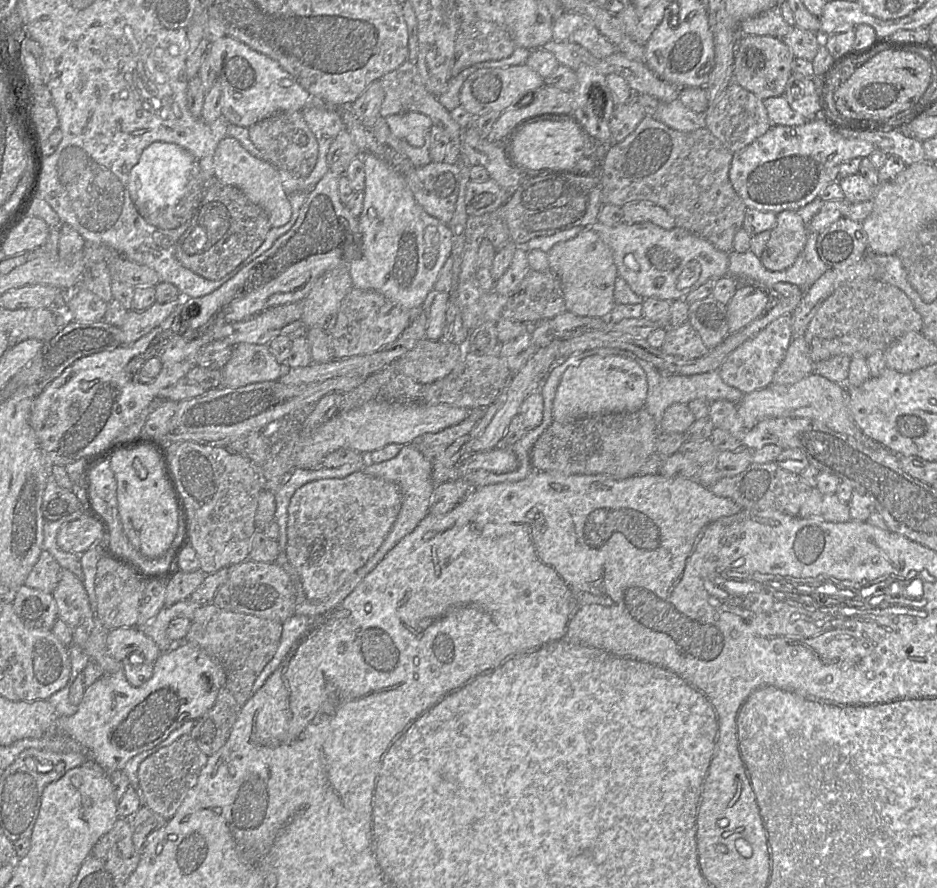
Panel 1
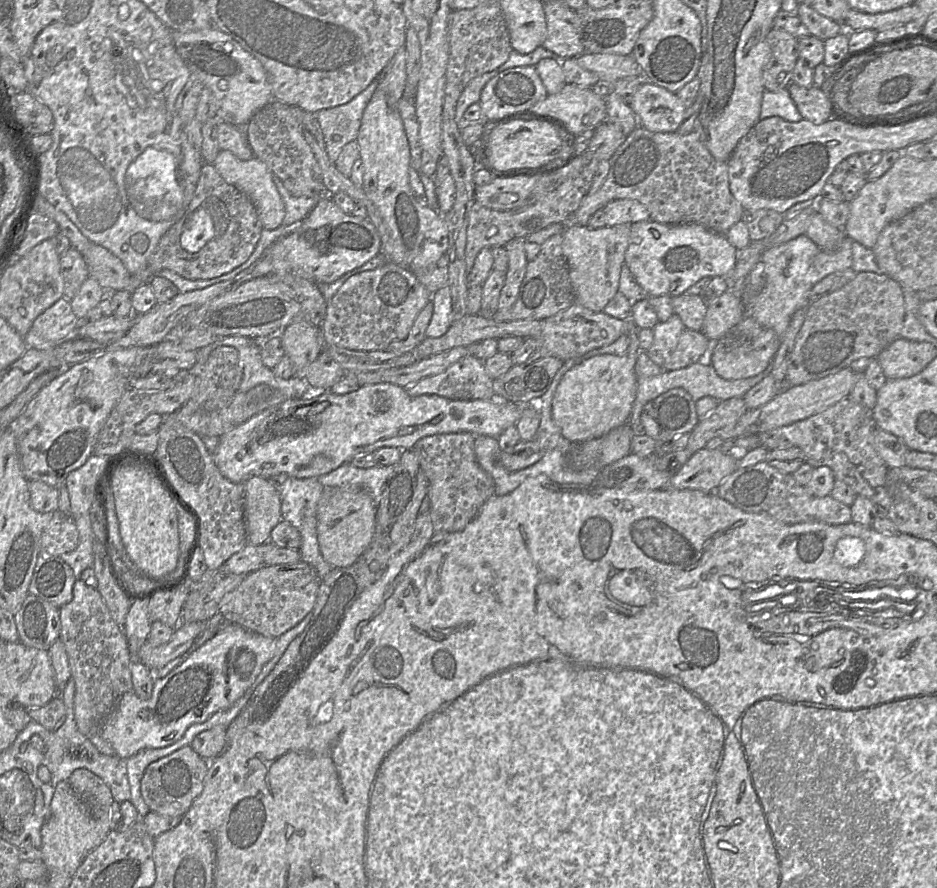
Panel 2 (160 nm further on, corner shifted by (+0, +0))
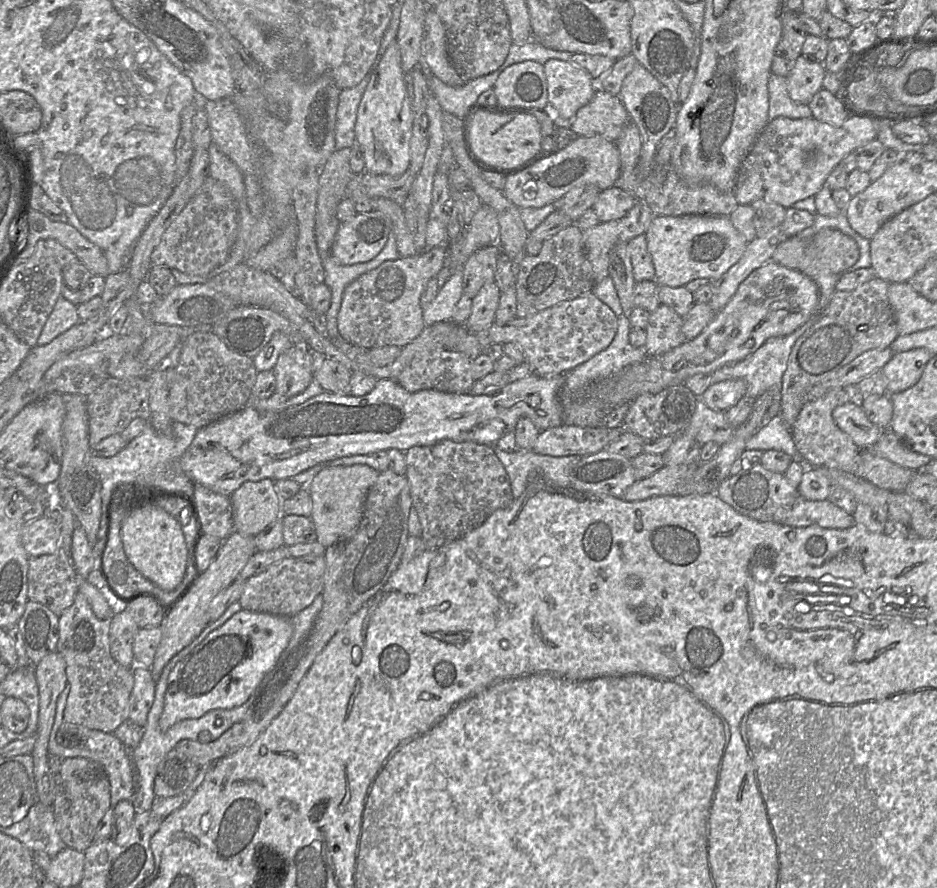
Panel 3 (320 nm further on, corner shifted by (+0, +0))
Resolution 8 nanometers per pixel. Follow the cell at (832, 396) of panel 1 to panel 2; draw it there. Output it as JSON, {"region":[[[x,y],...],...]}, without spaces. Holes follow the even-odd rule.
{"region":[[[743,397],[719,401],[716,408],[700,419],[690,432],[686,449],[691,453],[698,452],[714,437],[735,439],[735,427],[748,410]]]}

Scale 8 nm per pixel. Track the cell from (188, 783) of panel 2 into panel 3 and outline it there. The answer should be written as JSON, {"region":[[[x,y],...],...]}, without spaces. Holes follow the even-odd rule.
{"region":[[[172,749],[159,763],[153,790],[156,797],[173,797],[183,793],[194,781],[200,767]]]}

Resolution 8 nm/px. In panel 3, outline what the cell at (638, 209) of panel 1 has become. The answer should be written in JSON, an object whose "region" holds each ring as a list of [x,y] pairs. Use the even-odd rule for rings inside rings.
{"region":[[[613,185],[599,192],[592,208],[600,223],[606,223],[624,217],[635,203],[631,194]]]}

